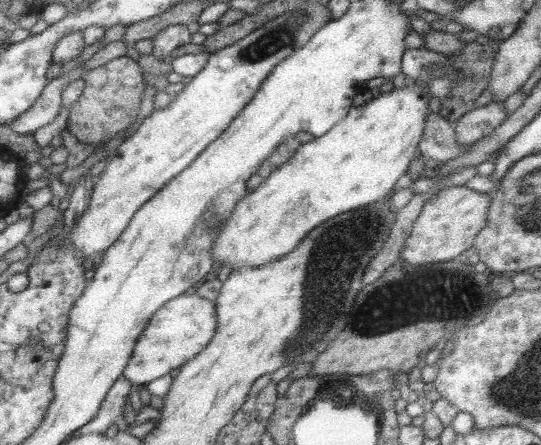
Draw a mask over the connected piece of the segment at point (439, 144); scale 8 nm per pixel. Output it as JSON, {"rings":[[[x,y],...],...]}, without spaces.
{"rings":[[[428,111],[423,123],[422,137],[417,146],[421,157],[444,162],[470,151],[470,147],[470,144],[460,146],[456,142],[452,123]]]}

